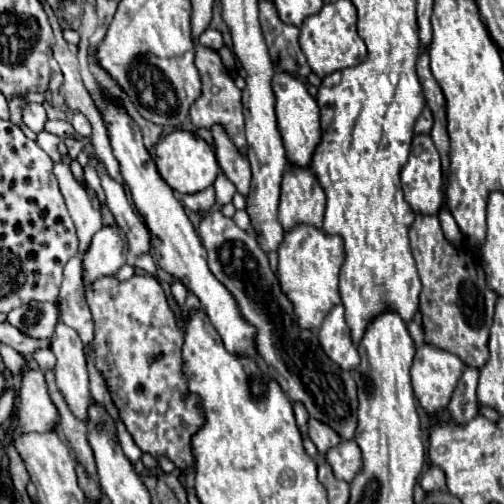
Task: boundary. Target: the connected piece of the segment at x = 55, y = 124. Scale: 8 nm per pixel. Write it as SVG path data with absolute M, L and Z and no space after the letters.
M48 121L46 123L46 131L54 133L58 137L74 137L74 127L68 121Z

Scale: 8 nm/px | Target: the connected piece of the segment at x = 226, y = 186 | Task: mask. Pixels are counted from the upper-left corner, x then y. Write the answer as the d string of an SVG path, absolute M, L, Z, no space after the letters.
M222 171L218 173L218 177L214 181L214 189L216 189L216 203L220 207L226 205L226 203L230 203L232 197L234 197L234 193L236 193L236 187L228 181L228 177Z

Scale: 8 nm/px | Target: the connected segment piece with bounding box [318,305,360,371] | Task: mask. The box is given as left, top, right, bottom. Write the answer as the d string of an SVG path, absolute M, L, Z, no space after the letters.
M336 305L324 319L320 331L318 331L320 345L324 353L344 371L352 371L360 363L358 349L352 343L350 329L344 321L344 307Z

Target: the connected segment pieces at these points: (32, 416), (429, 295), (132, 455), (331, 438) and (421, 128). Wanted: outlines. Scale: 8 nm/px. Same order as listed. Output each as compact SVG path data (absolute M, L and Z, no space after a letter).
M26 367L20 385L20 405L16 413L14 431L24 433L44 433L58 431L60 413L52 403L46 387L44 373L40 369Z
M416 215L410 227L410 247L422 281L420 313L424 343L452 351L464 365L480 369L488 361L488 333L496 303L496 295L488 289L480 263L444 239L436 215Z
M118 419L116 429L118 429L118 441L120 441L122 451L124 451L124 455L128 457L128 461L130 461L130 463L136 463L138 459L142 459L142 451L136 447L134 439L128 435L128 431L126 431L126 427L124 427L124 423L122 423L120 419Z
M308 419L308 435L320 453L326 453L330 447L336 447L340 443L340 435L336 435L332 427L320 423L318 419Z
M424 107L424 111L420 113L420 117L416 119L416 127L414 127L414 131L416 131L416 133L430 133L432 123L434 123L434 119L432 119L432 111L430 111L428 107Z

